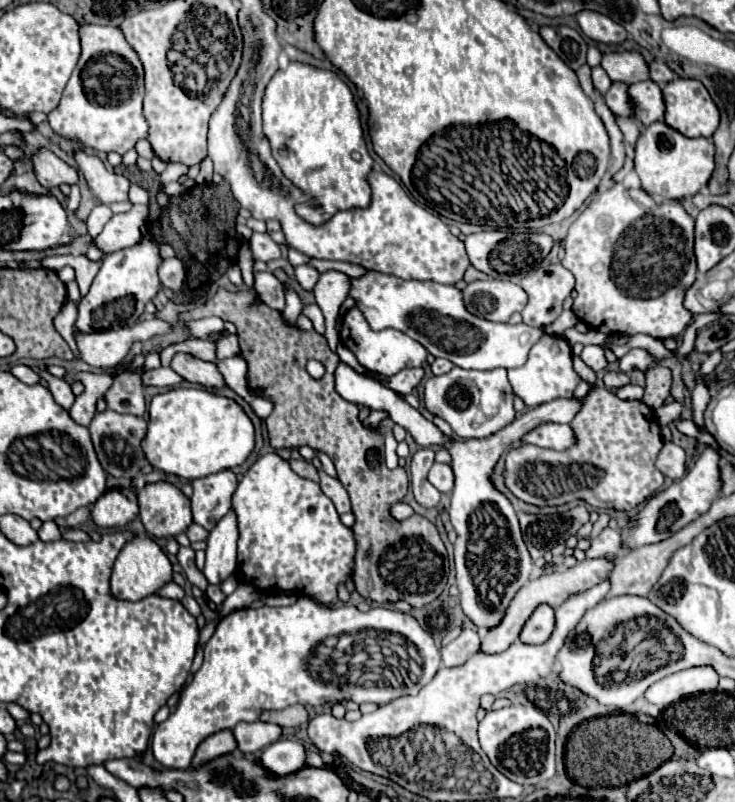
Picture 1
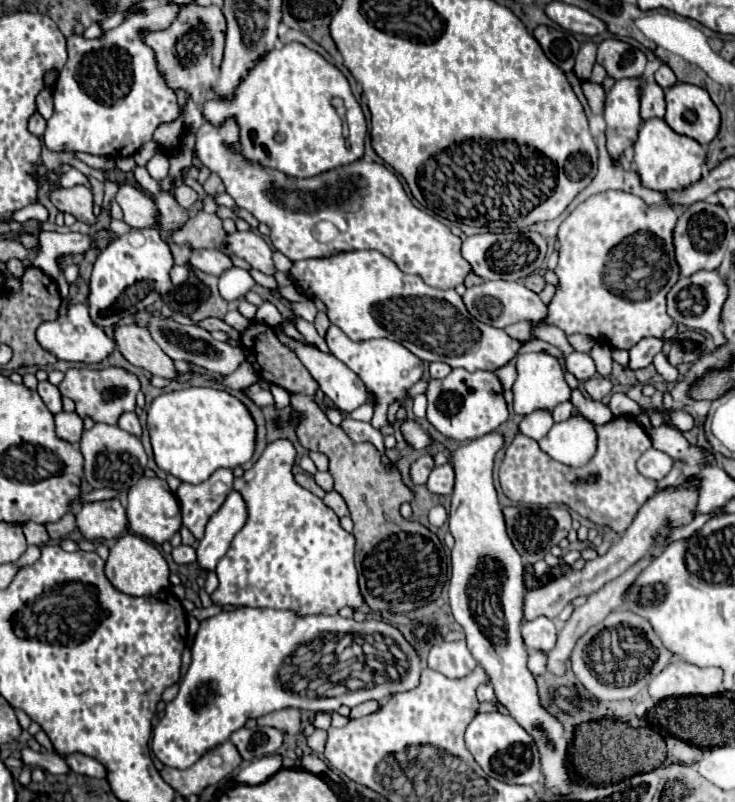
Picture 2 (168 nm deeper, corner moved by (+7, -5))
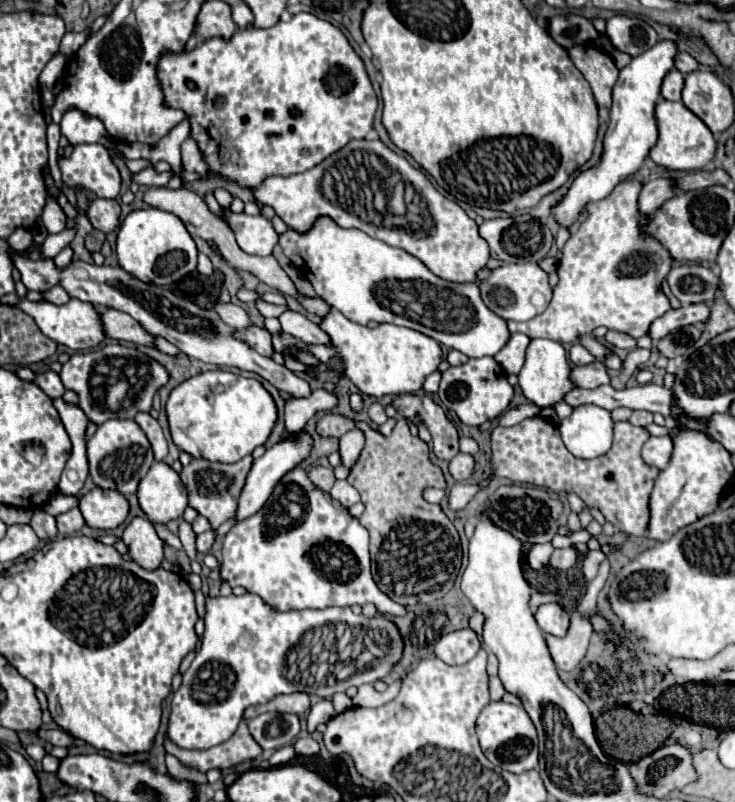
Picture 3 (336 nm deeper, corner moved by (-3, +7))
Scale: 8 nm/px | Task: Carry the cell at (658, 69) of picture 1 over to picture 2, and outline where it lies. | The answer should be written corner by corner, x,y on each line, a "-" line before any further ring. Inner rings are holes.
662,64
658,70
656,70
656,74
654,74
654,78
656,78
656,82
666,90
666,88
670,88
670,86
674,86
676,82
678,82
678,78
676,78
676,74
670,70
670,66
666,66
666,64

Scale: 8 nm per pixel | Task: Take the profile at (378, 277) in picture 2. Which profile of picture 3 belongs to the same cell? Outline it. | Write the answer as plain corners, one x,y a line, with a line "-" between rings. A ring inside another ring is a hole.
328,218
316,220
314,228
306,234
298,234
288,230
280,236
280,246
284,254
292,260
292,264
314,284
316,294
332,308
340,310
346,318
356,324
366,326
370,320
374,322
388,322
396,326
406,326
416,332
422,332
434,338
438,344
460,350
468,358
482,358
482,356
496,356
506,342
510,340
510,330
504,318
496,316
480,298
478,286
474,282
448,282
432,274
418,258
408,254
402,248
388,246
378,238
370,238
360,230
344,230

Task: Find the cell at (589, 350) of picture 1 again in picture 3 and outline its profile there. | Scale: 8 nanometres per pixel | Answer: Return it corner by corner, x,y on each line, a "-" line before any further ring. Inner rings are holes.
574,344
572,350
568,352
568,356
570,356
570,360
572,360
576,366
586,366
586,364
596,362
596,358
594,358
584,346
580,346
580,344

